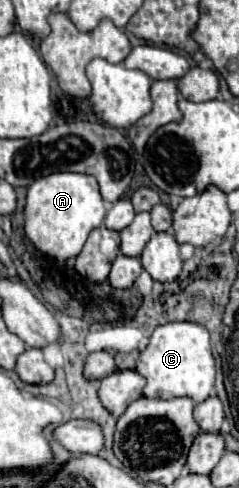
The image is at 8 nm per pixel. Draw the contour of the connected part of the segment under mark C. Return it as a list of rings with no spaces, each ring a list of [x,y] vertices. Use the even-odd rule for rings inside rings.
[[[166,323],[154,329],[148,347],[140,353],[136,371],[146,379],[144,395],[150,399],[190,397],[202,403],[214,389],[214,357],[210,349],[210,335],[198,323]]]

